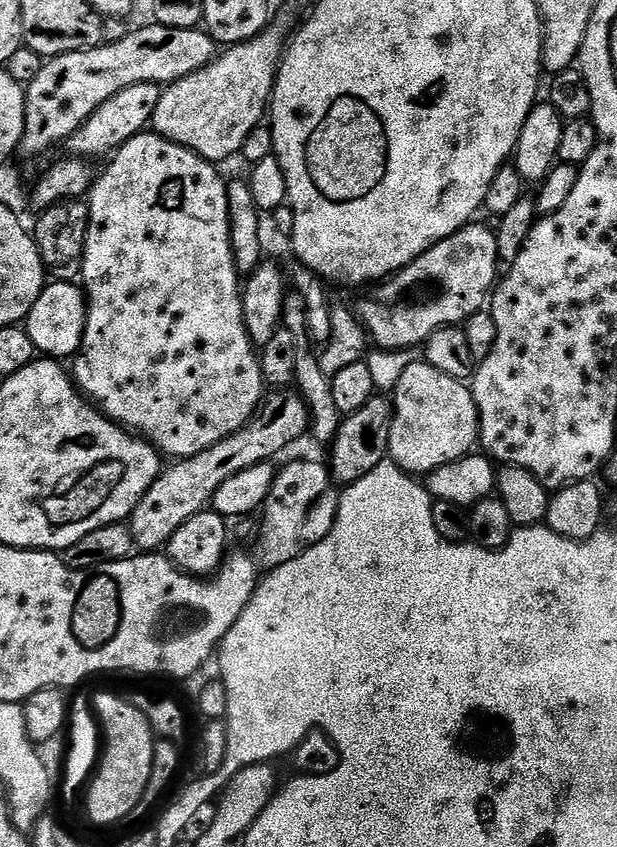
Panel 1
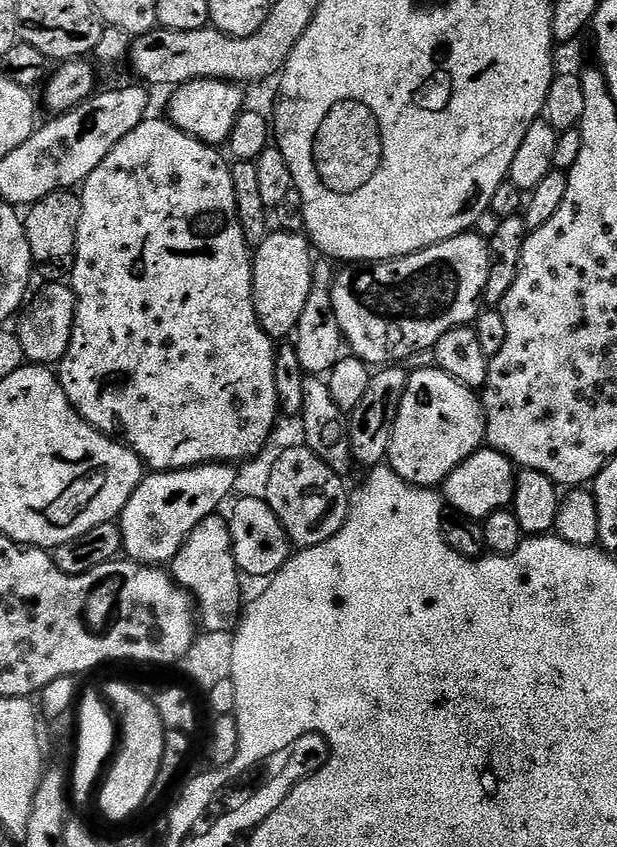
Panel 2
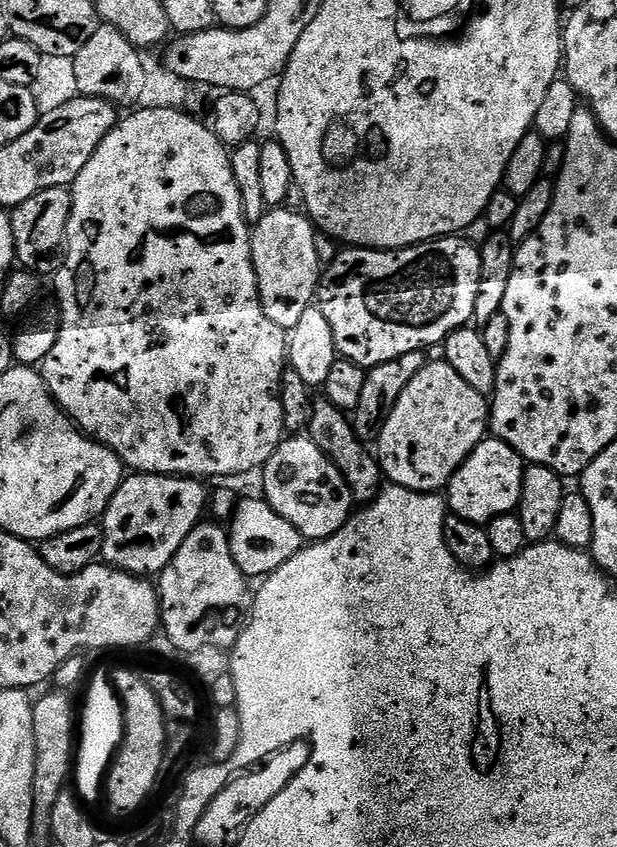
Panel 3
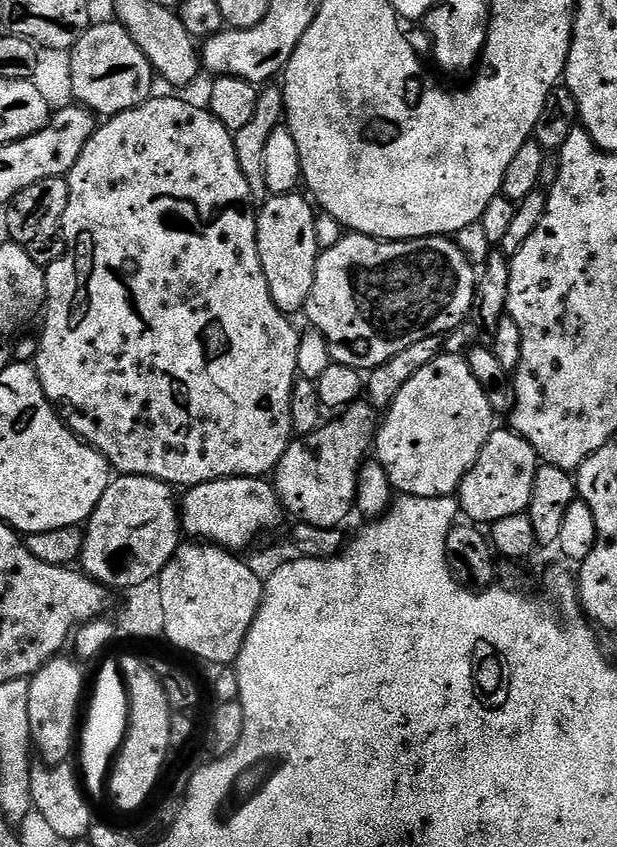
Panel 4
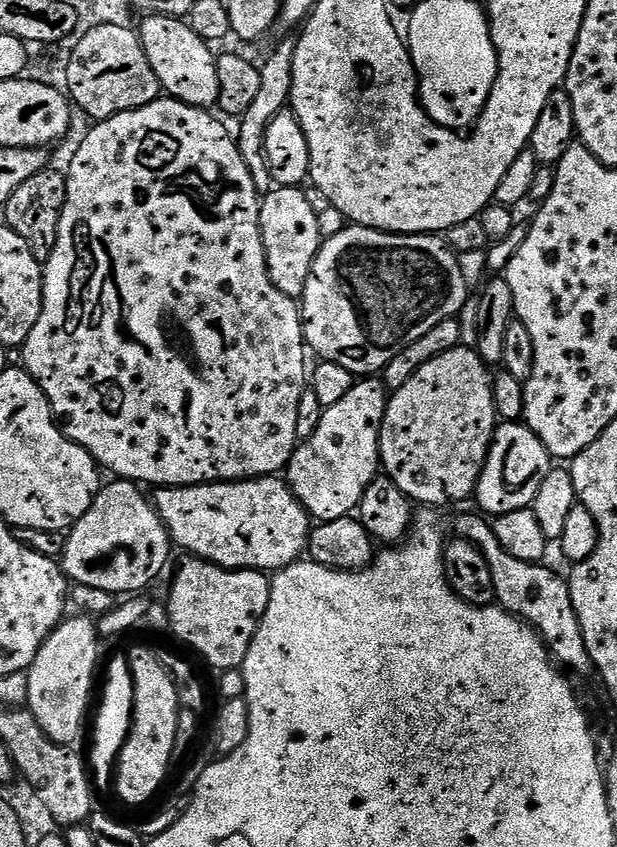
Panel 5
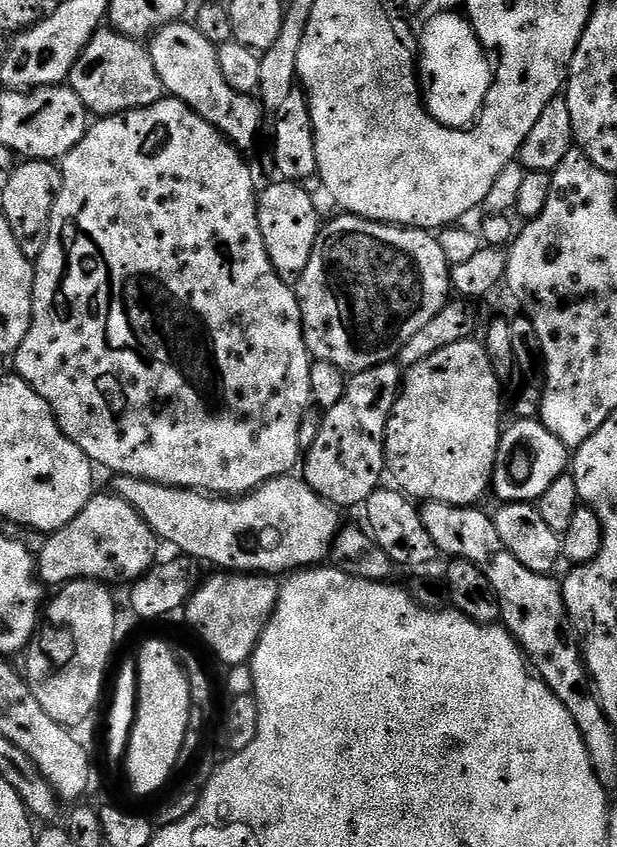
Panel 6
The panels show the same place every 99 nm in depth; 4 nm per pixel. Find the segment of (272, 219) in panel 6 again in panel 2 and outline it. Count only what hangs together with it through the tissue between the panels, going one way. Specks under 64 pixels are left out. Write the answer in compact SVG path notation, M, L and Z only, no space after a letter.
M269 231L268 235L255 245L252 257L254 310L262 330L266 330L266 334L276 342L295 333L311 292L314 252L307 235L297 232Z

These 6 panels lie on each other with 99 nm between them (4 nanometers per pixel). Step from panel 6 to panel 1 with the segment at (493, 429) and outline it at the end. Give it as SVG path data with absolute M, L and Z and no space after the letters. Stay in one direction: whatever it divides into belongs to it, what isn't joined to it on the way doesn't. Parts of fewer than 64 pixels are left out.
M426 362L419 363L406 365L396 384L388 443L392 463L409 474L427 474L460 460L477 447L480 435L480 415L471 387Z

